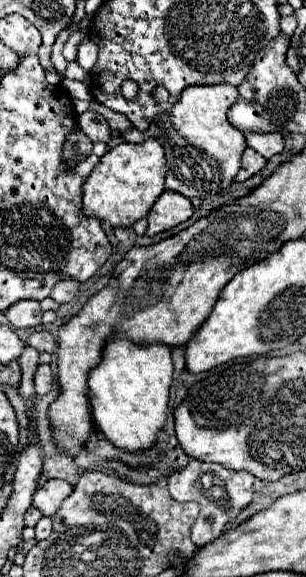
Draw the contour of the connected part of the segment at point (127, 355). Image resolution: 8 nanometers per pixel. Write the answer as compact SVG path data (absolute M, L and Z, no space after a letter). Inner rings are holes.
M115 334L105 342L101 362L89 370L89 404L97 428L121 450L139 452L155 444L157 432L167 420L169 386L173 376L171 348L167 344L141 346Z

